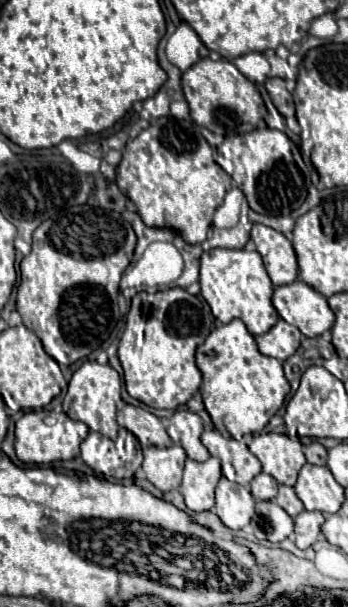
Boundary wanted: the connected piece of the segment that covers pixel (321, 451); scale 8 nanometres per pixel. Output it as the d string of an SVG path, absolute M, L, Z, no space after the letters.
M314 440L310 446L304 448L304 454L306 454L306 460L308 460L310 464L324 466L324 464L326 464L326 454L328 454L328 450L326 450L320 442Z

